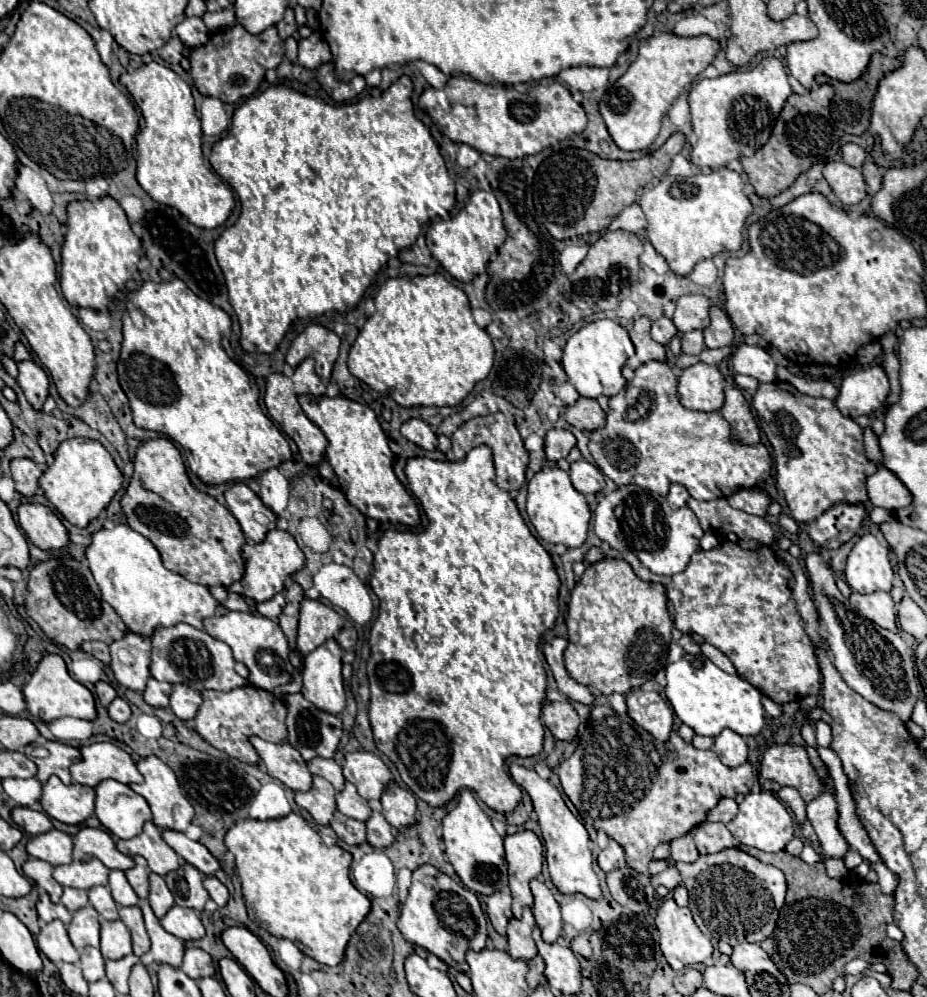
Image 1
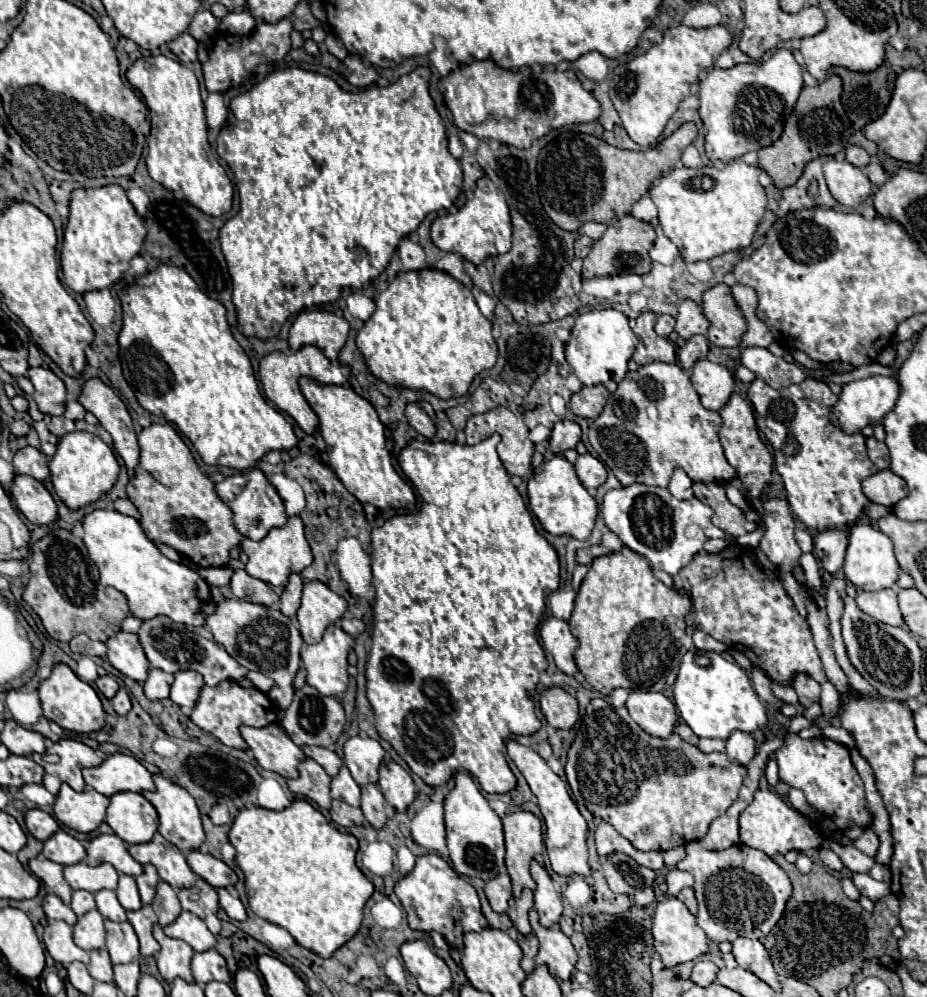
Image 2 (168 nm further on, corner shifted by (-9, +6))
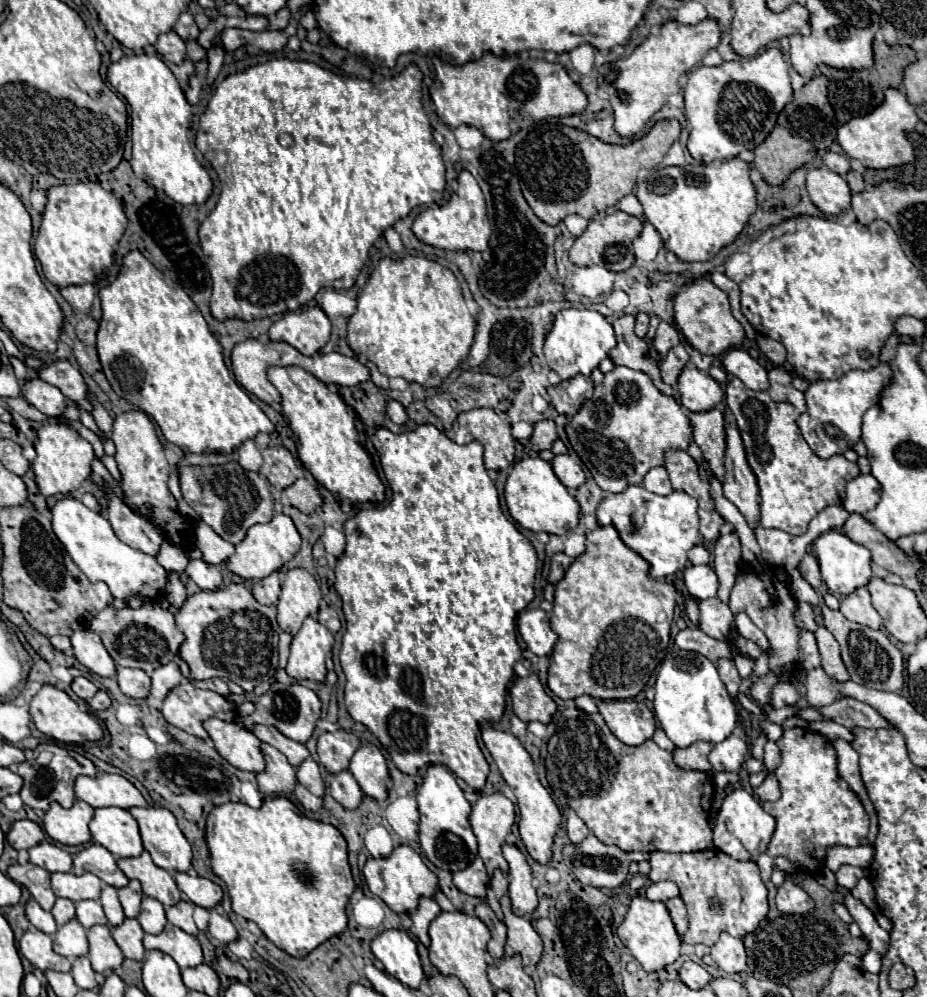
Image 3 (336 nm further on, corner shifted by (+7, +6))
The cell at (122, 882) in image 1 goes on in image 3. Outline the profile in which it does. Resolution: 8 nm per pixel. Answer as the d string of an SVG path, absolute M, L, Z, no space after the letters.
M104 884L102 894L100 894L100 904L102 904L104 912L106 912L108 924L118 926L126 918L124 910L122 910L122 904L118 900L118 890L116 888L108 888L108 884Z

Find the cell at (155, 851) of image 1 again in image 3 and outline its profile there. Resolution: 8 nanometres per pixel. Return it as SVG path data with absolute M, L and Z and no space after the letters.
M146 850L136 858L120 858L118 866L128 878L140 880L142 892L146 896L160 900L164 906L180 902L182 892L176 888L172 874L164 872L164 868L156 868L156 864L152 864L152 856L148 856Z

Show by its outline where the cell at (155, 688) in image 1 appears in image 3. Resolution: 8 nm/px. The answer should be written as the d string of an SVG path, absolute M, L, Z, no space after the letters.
M118 668L118 684L120 690L128 698L146 698L150 694L150 676L146 672L134 668Z

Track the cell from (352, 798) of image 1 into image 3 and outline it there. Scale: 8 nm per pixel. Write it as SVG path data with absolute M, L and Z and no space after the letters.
M312 758L304 760L296 768L296 774L298 774L298 782L302 786L306 786L314 796L324 796L326 794L326 786L324 786L324 780L322 780L320 768L318 768L318 764Z

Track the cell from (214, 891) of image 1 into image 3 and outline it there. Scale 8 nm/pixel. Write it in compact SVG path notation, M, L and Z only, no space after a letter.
M210 908L210 926L208 926L208 930L210 930L212 938L220 940L222 944L230 944L238 936L234 924L230 922L230 918L218 914L216 908Z

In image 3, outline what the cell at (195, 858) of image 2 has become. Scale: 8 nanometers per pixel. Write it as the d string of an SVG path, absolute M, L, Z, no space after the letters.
M172 872L172 878L176 880L178 888L188 896L188 900L202 908L214 908L222 900L222 888L204 876Z

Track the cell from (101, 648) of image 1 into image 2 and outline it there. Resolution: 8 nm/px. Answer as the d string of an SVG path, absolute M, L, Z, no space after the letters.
M76 634L70 640L70 650L74 654L86 654L86 656L100 656L100 658L104 658L104 644L90 640L86 634Z

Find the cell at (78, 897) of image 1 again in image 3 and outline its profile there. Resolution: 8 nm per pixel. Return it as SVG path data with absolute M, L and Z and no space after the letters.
M58 898L58 900L56 900L56 904L54 904L54 908L52 908L52 914L54 914L54 918L56 918L56 924L58 924L58 926L66 924L66 922L68 922L68 920L72 920L72 918L74 918L74 914L76 914L74 902L72 902L72 900L64 900L64 898Z

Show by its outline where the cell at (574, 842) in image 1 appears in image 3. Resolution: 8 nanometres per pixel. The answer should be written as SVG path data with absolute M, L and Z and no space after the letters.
M484 728L482 730L482 740L488 748L488 752L492 754L502 778L506 780L506 784L512 788L518 808L520 808L520 822L518 822L518 830L520 830L520 838L528 850L528 854L540 862L540 864L548 864L552 860L552 844L554 844L554 836L560 830L562 824L562 812L556 806L556 802L552 800L552 796L548 794L548 790L540 784L538 774L534 770L534 762L530 758L530 754L524 750L524 746L518 742L516 736L512 736L510 732L500 732L494 728Z

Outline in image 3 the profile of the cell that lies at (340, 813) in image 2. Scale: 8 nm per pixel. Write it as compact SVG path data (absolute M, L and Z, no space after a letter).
M302 784L296 786L294 796L300 800L300 804L304 806L304 810L308 810L308 812L318 812L318 810L324 808L324 800L318 798L318 796L314 796L312 792L308 792Z

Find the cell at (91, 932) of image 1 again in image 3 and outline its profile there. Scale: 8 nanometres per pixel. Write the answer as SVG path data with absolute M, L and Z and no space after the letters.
M72 918L68 924L60 926L54 934L54 950L66 958L78 958L88 954L86 928Z

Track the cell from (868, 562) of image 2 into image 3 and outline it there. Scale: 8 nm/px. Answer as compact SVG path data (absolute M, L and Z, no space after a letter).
M840 530L824 532L822 536L818 536L818 540L814 542L814 552L818 556L822 580L828 584L832 594L838 594L838 596L852 594L856 588L866 586L868 580L872 578L872 552L868 552L868 548L844 536L844 532Z

